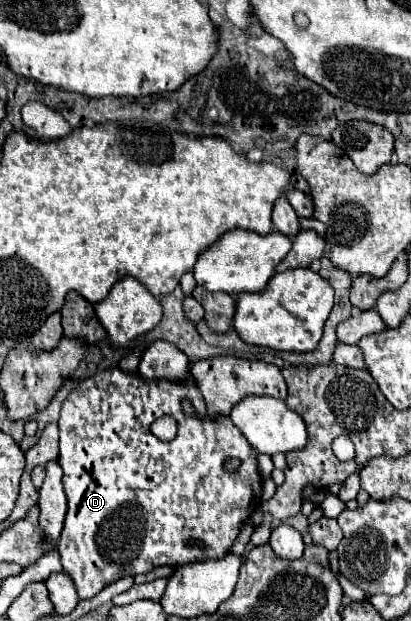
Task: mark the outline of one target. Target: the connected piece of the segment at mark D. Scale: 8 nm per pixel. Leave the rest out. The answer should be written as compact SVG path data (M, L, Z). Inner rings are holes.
M107 367L105 371L81 381L71 393L69 397L63 401L61 407L61 417L59 417L59 431L61 431L61 443L59 443L59 465L63 467L63 487L65 487L65 495L67 495L67 517L65 517L65 527L61 531L59 537L59 555L61 555L61 563L65 573L73 579L77 593L81 599L91 599L95 597L101 589L105 589L109 583L125 577L125 575L137 575L137 573L147 573L153 567L159 565L187 565L187 563L195 563L195 561L207 561L207 559L221 559L229 553L231 545L235 543L241 525L251 517L251 513L259 507L261 503L261 485L263 479L259 475L257 469L257 451L255 447L251 447L251 443L245 439L245 435L241 435L241 431L237 427L233 427L231 417L227 415L217 415L217 417L209 417L207 415L207 405L203 401L201 389L191 383L191 381L169 381L169 379L151 379L145 381L141 379L137 373L125 373L119 367ZM179 399L191 399L197 413L203 413L203 417L185 417L183 413L179 413L177 409L177 401ZM163 415L173 415L179 423L179 431L177 437L173 441L159 441L151 431L149 425L163 417ZM225 457L237 457L241 461L239 469L229 475L223 471L223 461ZM189 539L199 539L203 543L203 547L187 547Z

